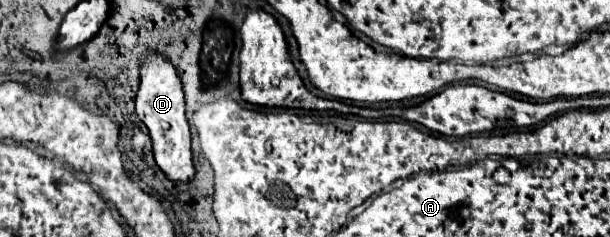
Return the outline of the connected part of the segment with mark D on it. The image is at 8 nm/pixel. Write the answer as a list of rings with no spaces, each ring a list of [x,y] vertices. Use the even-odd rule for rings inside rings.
[[[148,53],[140,57],[140,89],[136,97],[136,113],[144,121],[152,137],[152,153],[158,167],[174,183],[190,183],[196,175],[190,149],[190,127],[184,113],[184,93],[176,69],[160,55]]]

